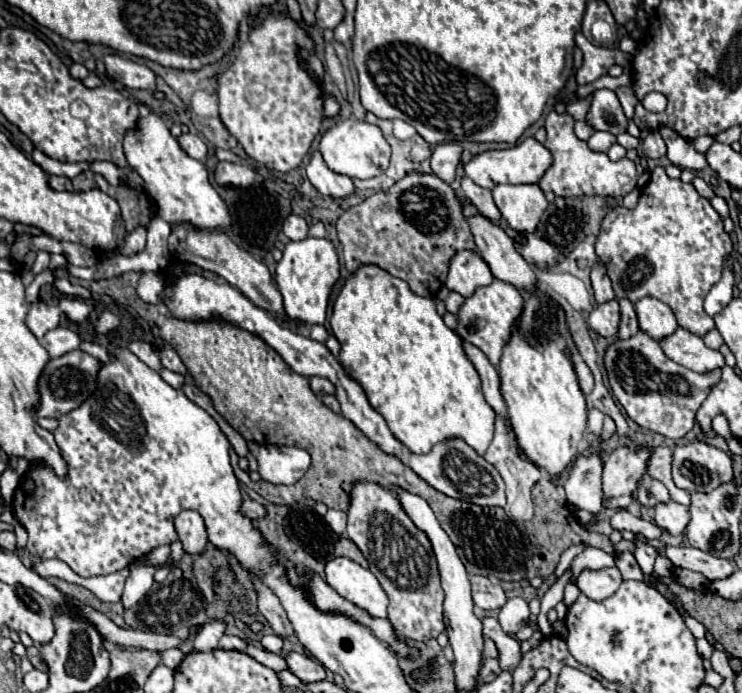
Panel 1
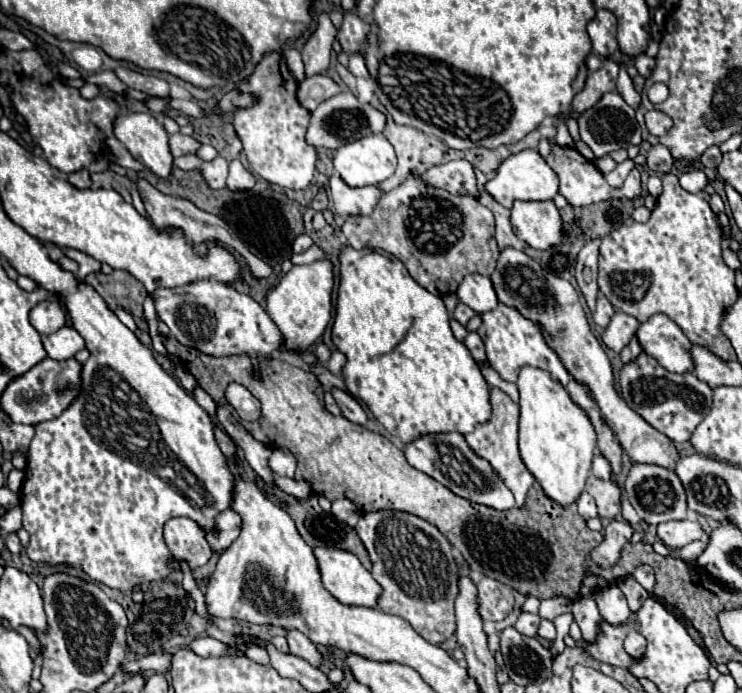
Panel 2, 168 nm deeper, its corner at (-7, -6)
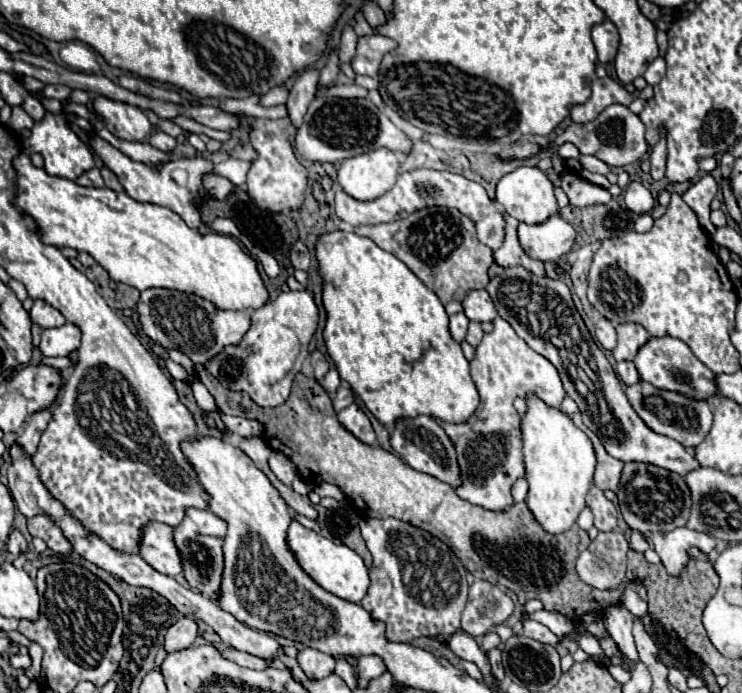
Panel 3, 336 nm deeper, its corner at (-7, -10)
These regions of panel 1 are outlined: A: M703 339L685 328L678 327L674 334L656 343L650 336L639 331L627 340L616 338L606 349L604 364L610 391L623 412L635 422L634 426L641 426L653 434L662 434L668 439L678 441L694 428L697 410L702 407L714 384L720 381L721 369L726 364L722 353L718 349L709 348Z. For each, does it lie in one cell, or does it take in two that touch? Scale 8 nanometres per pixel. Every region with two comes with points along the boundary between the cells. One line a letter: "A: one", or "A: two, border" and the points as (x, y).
A: two, border (659, 343), (659, 347), (673, 361), (699, 373), (706, 373), (716, 368), (720, 369)

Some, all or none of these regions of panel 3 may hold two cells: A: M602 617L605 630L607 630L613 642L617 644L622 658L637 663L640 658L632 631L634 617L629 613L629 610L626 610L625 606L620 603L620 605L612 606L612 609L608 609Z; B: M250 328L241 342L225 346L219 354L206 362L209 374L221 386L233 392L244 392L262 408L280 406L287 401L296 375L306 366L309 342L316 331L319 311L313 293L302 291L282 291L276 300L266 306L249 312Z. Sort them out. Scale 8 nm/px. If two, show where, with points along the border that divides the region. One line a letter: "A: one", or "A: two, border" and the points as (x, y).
A: one
B: one

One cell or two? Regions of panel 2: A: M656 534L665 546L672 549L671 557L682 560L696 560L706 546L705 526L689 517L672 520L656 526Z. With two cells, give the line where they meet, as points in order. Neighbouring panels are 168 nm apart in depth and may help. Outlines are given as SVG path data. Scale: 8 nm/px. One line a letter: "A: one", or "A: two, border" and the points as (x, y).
A: two, border (705, 538), (690, 541), (672, 550)

